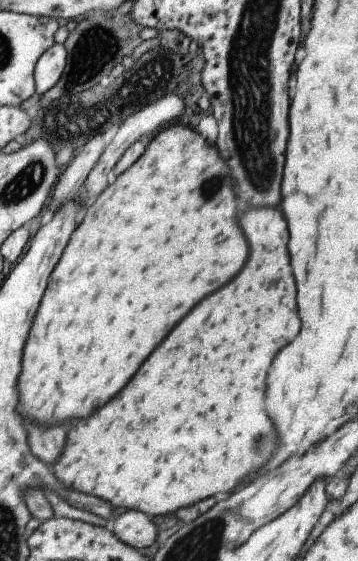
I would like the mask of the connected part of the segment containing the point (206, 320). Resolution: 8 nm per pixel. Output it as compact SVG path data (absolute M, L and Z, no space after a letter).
M253 207L253 209L245 211L239 219L239 225L243 229L243 235L245 235L245 241L249 247L247 263L243 265L239 275L233 277L225 287L217 289L215 293L211 293L209 297L199 301L199 305L195 305L195 309L191 309L191 313L187 313L187 321L183 317L183 321L179 321L179 325L175 325L175 329L171 329L171 333L153 349L151 357L147 357L147 361L143 363L143 371L139 369L135 373L135 377L131 377L127 387L121 389L115 397L111 397L111 401L107 401L107 405L103 405L101 409L95 409L93 415L89 415L85 419L69 421L69 431L65 435L67 441L65 441L63 453L58 455L58 459L51 465L52 474L61 485L65 486L65 489L95 495L100 500L103 499L103 501L111 503L113 507L137 509L137 511L143 511L147 515L165 515L165 513L177 511L179 507L187 507L187 505L193 505L201 499L207 499L215 493L231 491L237 483L255 475L257 467L261 469L269 461L269 457L273 455L275 445L277 445L277 437L271 435L273 427L263 425L265 377L267 377L267 369L269 369L275 353L283 345L287 345L291 339L295 339L295 335L299 333L299 319L297 319L297 309L295 309L295 283L293 283L293 275L291 275L291 267L289 267L289 255L285 249L287 227L285 227L281 213L277 209L271 209L271 207Z

